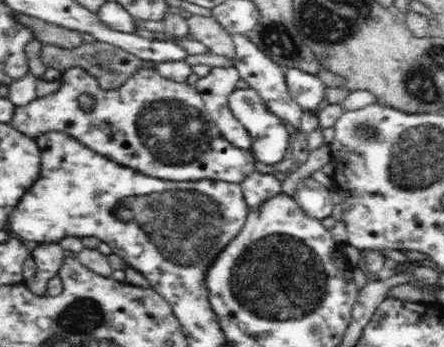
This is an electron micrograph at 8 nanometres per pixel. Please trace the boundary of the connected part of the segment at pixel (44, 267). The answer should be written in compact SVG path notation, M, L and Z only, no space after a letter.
M42 243L31 249L37 269L35 277L27 284L29 292L42 297L47 291L47 282L58 275L65 257L64 249L58 243Z

